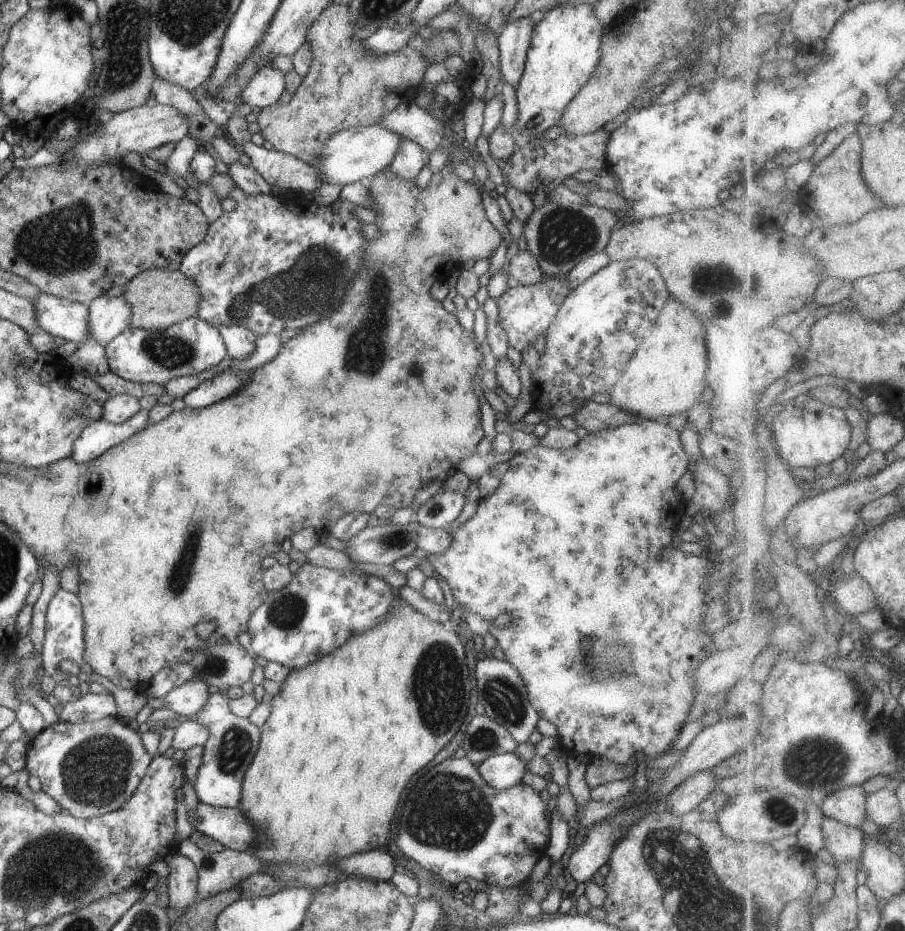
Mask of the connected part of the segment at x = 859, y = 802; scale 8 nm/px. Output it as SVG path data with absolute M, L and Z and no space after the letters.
M854 785L837 793L831 794L821 806L824 814L830 818L839 820L844 824L851 827L864 826L864 822L869 820L868 818L868 792L863 785Z

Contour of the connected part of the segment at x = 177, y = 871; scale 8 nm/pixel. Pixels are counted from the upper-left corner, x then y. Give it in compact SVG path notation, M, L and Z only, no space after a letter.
M173 852L165 860L170 874L166 877L169 906L182 913L194 905L197 900L197 866L188 857Z

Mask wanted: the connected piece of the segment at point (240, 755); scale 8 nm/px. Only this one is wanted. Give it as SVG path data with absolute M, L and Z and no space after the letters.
M213 691L209 701L192 720L209 728L208 740L203 744L203 755L195 778L195 791L200 803L215 807L236 807L242 794L242 781L247 768L259 749L260 727L254 725L248 717L239 717L231 713L229 698L224 691Z

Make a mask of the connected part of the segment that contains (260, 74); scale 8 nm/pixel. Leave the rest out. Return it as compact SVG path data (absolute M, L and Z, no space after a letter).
M266 63L255 72L242 90L241 100L249 104L255 112L276 104L285 90L284 75L280 69Z

